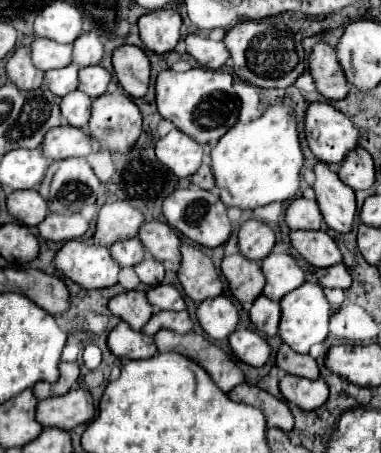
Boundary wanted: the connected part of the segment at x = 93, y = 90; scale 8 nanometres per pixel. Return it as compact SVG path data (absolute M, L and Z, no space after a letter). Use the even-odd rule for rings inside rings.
M88 66L82 68L78 74L78 90L82 90L84 94L88 94L90 98L98 98L106 92L108 84L110 84L110 72L102 66Z

